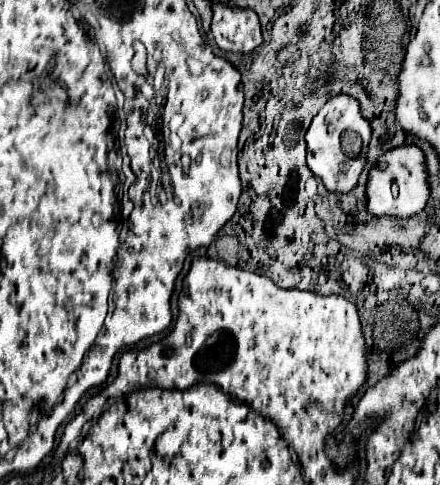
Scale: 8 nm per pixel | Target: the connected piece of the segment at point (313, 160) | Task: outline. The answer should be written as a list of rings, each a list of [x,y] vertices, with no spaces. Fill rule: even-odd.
[[[346,94],[332,96],[324,104],[324,108],[314,116],[314,120],[306,132],[306,144],[308,144],[306,160],[308,160],[308,168],[312,170],[312,174],[316,178],[320,178],[324,182],[326,190],[336,192],[336,194],[350,194],[358,186],[360,174],[366,164],[370,134],[372,134],[372,128],[370,128],[370,122],[362,116],[360,104],[352,96],[346,96]],[[346,130],[354,130],[362,138],[362,154],[358,158],[348,158],[340,148],[340,136]]]

